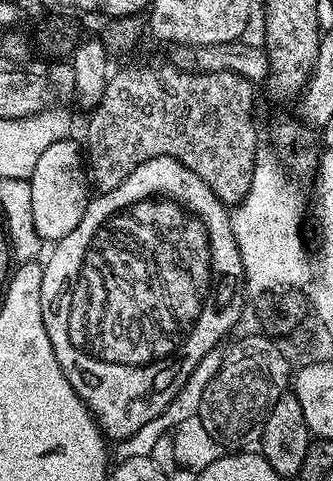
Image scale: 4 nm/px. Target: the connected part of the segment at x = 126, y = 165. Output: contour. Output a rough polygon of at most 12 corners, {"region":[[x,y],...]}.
{"region":[[127,66],[87,122],[100,191],[169,156],[228,207],[261,149],[256,87]]}

